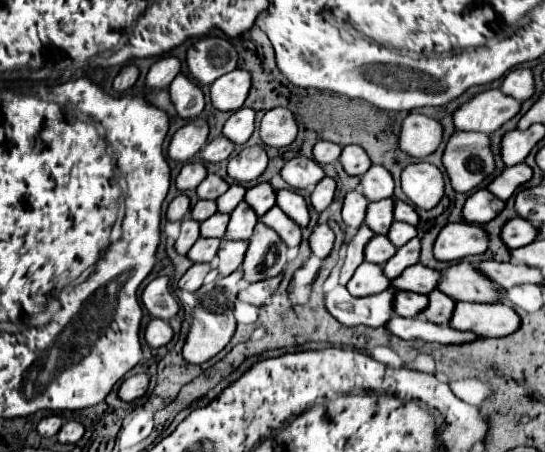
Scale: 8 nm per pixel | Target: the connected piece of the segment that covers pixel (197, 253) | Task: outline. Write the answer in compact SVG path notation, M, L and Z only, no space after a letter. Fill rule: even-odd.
M199 238L195 242L195 246L189 250L189 258L193 262L211 262L217 256L217 248L219 248L219 240L213 238Z

